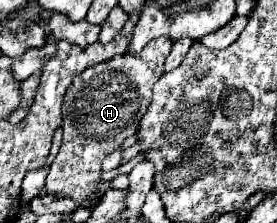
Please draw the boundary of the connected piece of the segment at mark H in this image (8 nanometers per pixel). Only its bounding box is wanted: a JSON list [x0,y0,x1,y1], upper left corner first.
[46,37,172,203]

